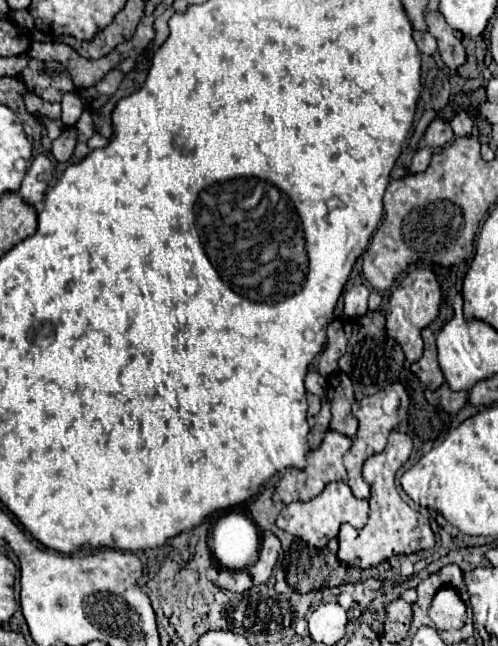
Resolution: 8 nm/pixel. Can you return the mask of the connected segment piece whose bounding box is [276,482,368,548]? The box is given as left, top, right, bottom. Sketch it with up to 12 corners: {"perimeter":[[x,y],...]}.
{"perimeter":[[346,482],[292,502],[276,525],[324,548],[342,522],[362,528],[368,500]]}

